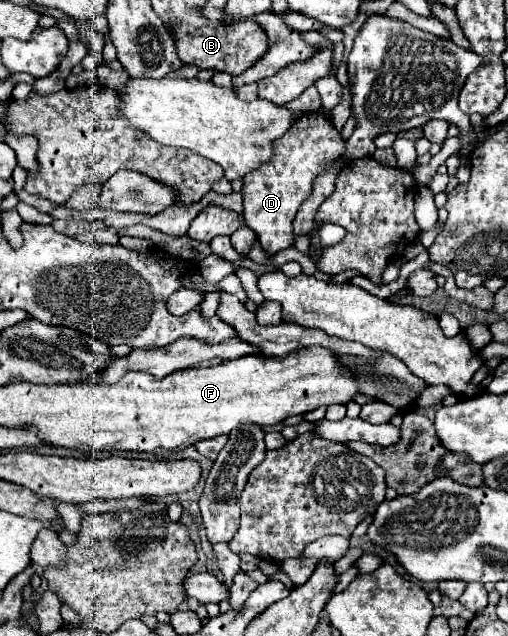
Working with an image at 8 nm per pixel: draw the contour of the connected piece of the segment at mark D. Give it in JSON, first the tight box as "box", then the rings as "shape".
{"box":[242,112,346,254],"shape":[[[306,112],[298,116],[286,130],[286,134],[274,140],[272,146],[274,156],[270,158],[270,162],[264,162],[260,168],[248,172],[242,178],[244,222],[258,234],[258,240],[268,254],[290,248],[290,242],[294,242],[292,220],[302,202],[312,194],[312,184],[316,176],[330,170],[330,166],[346,150],[340,132],[322,112]]]}

